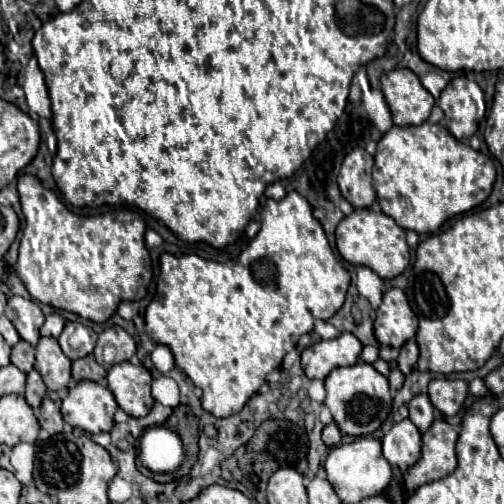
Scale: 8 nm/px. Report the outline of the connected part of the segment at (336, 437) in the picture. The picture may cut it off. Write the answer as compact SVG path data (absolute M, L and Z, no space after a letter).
M328 424L328 426L324 426L324 430L322 430L322 440L324 440L324 444L326 446L336 446L336 444L340 444L340 430L336 428L336 424Z

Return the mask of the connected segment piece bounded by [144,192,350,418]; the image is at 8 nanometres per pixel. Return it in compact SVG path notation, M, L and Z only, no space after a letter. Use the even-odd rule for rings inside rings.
M288 192L282 200L268 200L262 208L262 226L260 226L260 232L256 234L256 238L252 239L248 246L241 252L238 259L234 259L230 265L230 260L225 262L212 262L212 260L204 260L196 254L186 254L186 256L172 256L172 254L162 254L160 256L160 276L162 280L158 282L158 292L156 292L156 298L148 304L146 308L146 314L144 314L144 320L146 320L146 334L156 340L158 344L164 344L172 350L174 354L174 360L176 360L176 366L188 374L188 378L198 386L202 388L202 406L206 412L218 416L218 418L226 418L226 416L232 416L236 412L242 410L242 406L250 400L250 396L254 396L258 392L258 388L266 382L266 376L278 368L282 364L282 358L284 358L284 352L288 352L292 346L296 346L298 338L304 334L304 332L312 332L312 326L318 320L328 320L332 318L344 304L344 298L346 298L346 290L350 286L350 274L348 270L344 268L343 263L339 257L332 252L330 244L328 244L328 238L324 236L324 230L320 226L320 222L312 216L312 208L310 204L306 202L304 196L300 196L298 192ZM270 258L276 266L276 280L272 284L258 284L252 276L252 272L247 269L252 262L261 259Z

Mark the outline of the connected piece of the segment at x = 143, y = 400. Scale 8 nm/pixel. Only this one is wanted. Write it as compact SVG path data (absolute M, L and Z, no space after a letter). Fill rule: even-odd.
M120 362L114 364L108 370L108 388L112 394L116 394L118 406L128 414L128 416L146 416L152 406L154 398L150 394L150 382L152 376L144 366L134 366L132 362Z

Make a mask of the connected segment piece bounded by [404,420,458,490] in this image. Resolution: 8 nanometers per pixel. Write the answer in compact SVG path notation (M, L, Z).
M434 420L428 432L422 434L420 460L404 474L404 486L416 490L422 484L440 480L456 468L456 436L458 430L444 420Z

